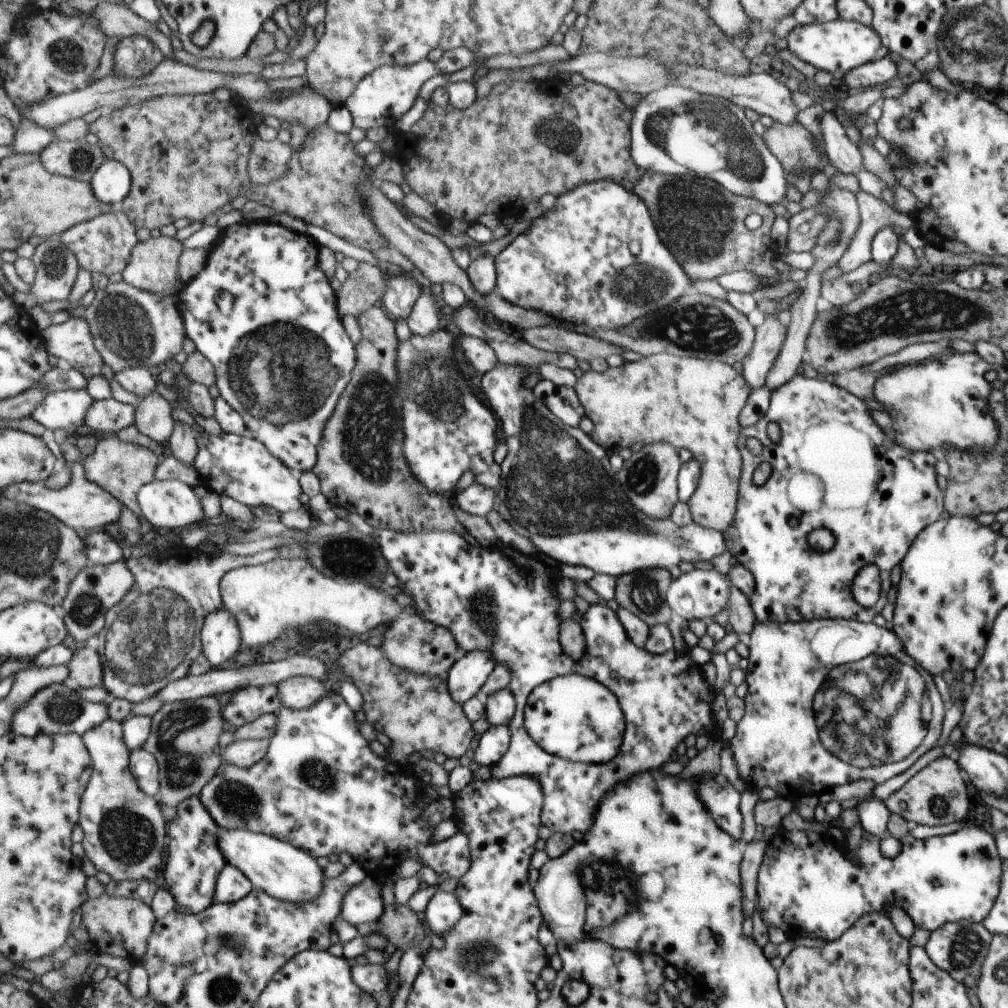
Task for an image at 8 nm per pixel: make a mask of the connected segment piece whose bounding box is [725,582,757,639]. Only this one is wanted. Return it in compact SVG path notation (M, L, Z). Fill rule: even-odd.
M729 582L729 596L725 609L731 630L745 639L757 620L748 598L743 592L739 592L731 582Z

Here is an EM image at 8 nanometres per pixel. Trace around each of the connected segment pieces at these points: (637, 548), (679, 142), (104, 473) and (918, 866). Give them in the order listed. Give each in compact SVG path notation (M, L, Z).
M497 364L481 376L479 386L491 412L503 428L507 446L507 454L500 464L500 483L495 490L495 509L519 536L529 538L529 542L537 548L537 554L551 558L557 565L585 566L594 574L617 578L645 569L667 570L680 562L710 561L725 552L725 536L721 536L719 531L693 522L677 526L669 518L657 520L633 508L615 478L617 470L609 466L605 450L578 426L565 424L553 416L541 400L533 398L532 390L529 392L521 386L521 380L529 373L527 367L519 364Z
M666 86L641 95L639 102L632 108L629 154L637 168L669 176L703 175L705 178L713 178L735 196L754 198L766 205L785 203L784 193L787 188L783 166L769 152L762 136L757 135L753 120L749 120L749 116L745 116L745 112L737 105L713 95L700 95L682 86Z
M119 437L100 440L97 450L93 452L93 456L83 457L87 478L91 482L99 484L101 488L105 488L107 492L111 492L117 500L121 500L137 517L143 517L141 504L137 500L139 491L156 480L160 461L160 456L156 456L154 450L149 450L149 448L138 444L129 444Z
M966 826L956 832L926 839L915 839L909 833L899 838L899 854L888 858L881 854L877 836L864 834L859 846L851 851L825 834L824 828L785 831L779 829L765 842L761 866L757 870L757 905L767 928L782 930L787 938L809 937L827 942L837 940L847 928L863 916L878 912L887 916L887 906L903 910L921 930L935 931L944 923L967 920L981 922L992 910L1000 886L999 856L995 842L978 827Z

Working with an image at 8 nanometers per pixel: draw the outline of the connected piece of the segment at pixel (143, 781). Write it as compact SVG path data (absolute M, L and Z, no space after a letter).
M139 748L130 755L130 769L140 784L141 790L152 797L160 794L160 764L158 758L148 750Z

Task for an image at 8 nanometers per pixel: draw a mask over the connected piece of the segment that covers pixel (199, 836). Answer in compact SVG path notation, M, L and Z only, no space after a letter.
M193 796L177 806L178 816L169 824L169 860L164 887L173 894L177 910L197 914L207 910L216 900L216 886L221 872L228 865L219 848L219 825L200 796Z

